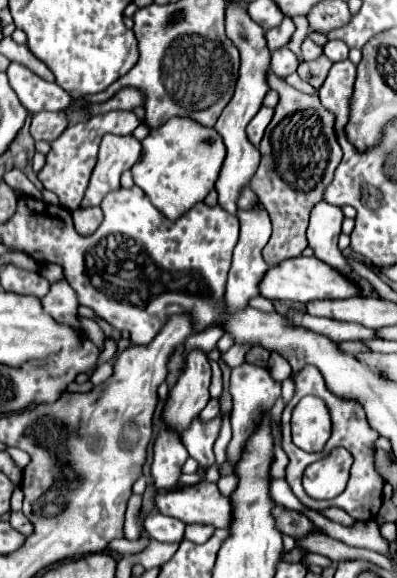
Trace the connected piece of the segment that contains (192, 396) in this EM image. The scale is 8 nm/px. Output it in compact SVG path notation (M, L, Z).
M193 349L187 353L185 369L171 389L167 405L165 405L165 419L167 423L181 433L183 427L189 427L191 419L197 417L209 401L209 385L211 385L211 365L209 357L201 349Z

